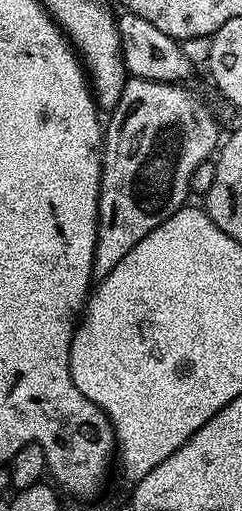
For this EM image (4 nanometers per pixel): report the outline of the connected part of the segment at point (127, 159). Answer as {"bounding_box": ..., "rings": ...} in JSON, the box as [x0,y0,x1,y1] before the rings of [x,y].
{"bounding_box":[92,78,222,279],"rings":[[[129,78],[118,97],[116,106],[111,108],[109,119],[102,131],[102,177],[100,178],[100,200],[98,201],[98,221],[96,222],[96,244],[94,245],[94,265],[92,278],[105,279],[162,221],[166,221],[175,211],[189,202],[194,169],[206,160],[212,159],[222,142],[222,131],[216,124],[210,108],[196,91],[180,83],[163,83],[153,79]]]}

